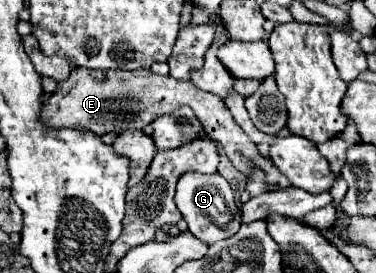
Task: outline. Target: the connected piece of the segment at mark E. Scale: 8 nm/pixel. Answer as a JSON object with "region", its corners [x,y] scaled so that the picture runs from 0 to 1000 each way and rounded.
{"region":[[[194,249],[184,286],[152,308],[152,330],[120,366],[114,381],[114,462],[136,469],[221,469],[242,476],[263,498],[274,491],[322,491],[338,476],[380,476],[396,447],[407,447],[418,425],[455,418],[476,388],[503,388],[519,425],[529,432],[540,476],[551,498],[561,498],[572,520],[582,520],[620,593],[620,608],[652,637],[673,637],[673,608],[705,630],[705,667],[715,696],[753,696],[758,681],[774,681],[742,623],[731,623],[731,601],[694,571],[684,549],[684,527],[641,476],[641,462],[620,440],[609,396],[588,359],[577,359],[561,337],[529,330],[503,293],[465,293],[455,278],[418,278],[402,256],[237,256],[237,249]]]}

